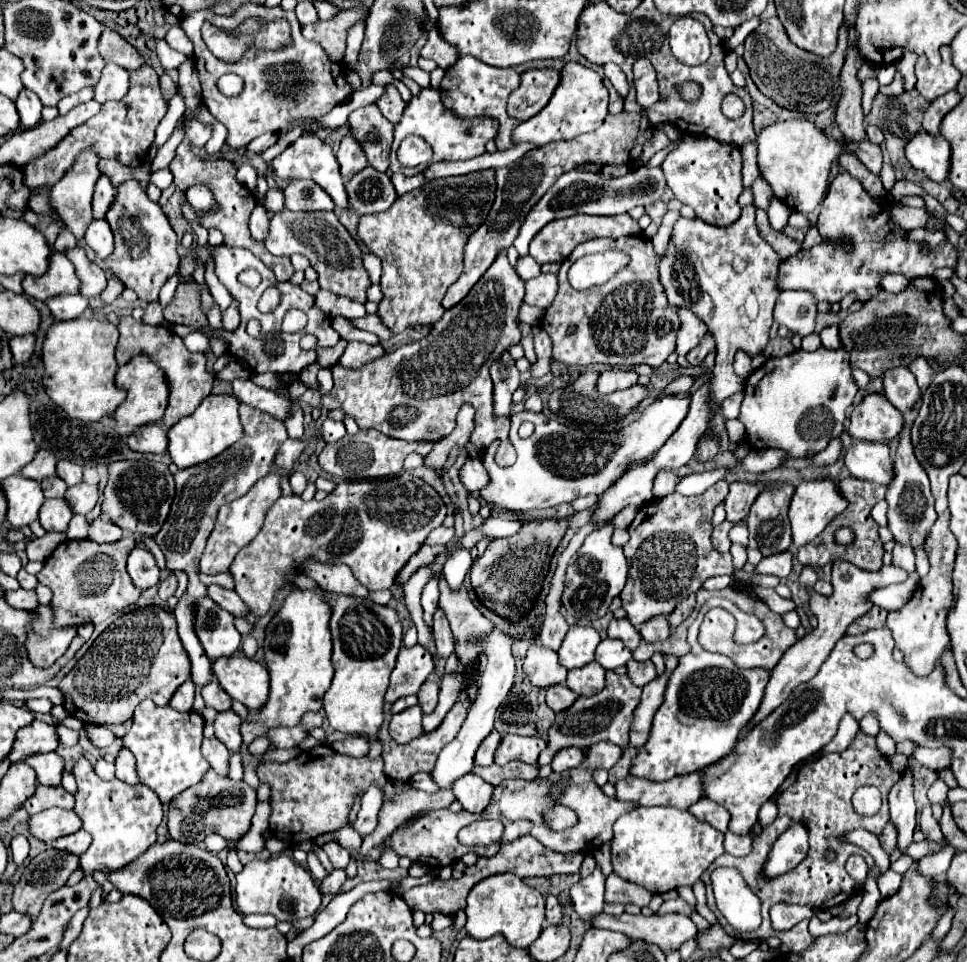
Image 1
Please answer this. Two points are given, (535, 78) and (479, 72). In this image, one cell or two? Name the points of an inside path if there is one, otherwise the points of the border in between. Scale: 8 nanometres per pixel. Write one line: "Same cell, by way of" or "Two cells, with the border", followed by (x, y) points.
Two cells, with the border (521, 74), (522, 82), (520, 83), (520, 86), (510, 95), (507, 104), (507, 112), (512, 117), (521, 120), (521, 122)

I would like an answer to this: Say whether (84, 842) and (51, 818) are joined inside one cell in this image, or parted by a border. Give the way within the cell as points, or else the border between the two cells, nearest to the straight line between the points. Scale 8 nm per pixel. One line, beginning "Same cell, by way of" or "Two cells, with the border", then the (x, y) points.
Two cells, with the border (51, 845), (54, 841), (68, 835), (73, 835), (76, 831), (83, 828)

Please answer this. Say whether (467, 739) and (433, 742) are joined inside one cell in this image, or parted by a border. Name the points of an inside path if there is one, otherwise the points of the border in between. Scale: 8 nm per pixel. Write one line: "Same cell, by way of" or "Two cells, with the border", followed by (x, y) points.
Two cells, with the border (429, 774), (435, 767), (440, 751), (458, 736), (466, 720), (469, 706), (471, 706), (471, 699)

